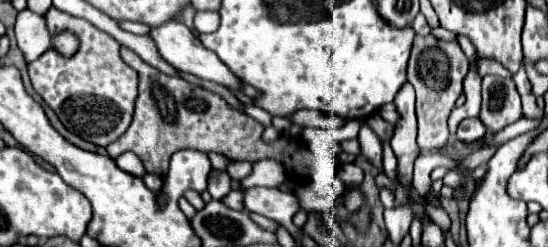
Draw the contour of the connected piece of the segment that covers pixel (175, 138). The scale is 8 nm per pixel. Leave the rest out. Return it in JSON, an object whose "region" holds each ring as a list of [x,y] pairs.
{"region":[[[121,47],[121,59],[131,65],[139,73],[139,97],[135,103],[135,115],[125,135],[121,135],[115,143],[107,147],[111,159],[117,159],[121,153],[133,151],[145,165],[145,169],[161,179],[167,177],[169,159],[175,151],[181,149],[197,149],[203,153],[215,151],[225,155],[229,161],[261,161],[261,159],[275,159],[279,161],[289,179],[297,185],[309,181],[309,171],[313,167],[313,159],[309,149],[299,145],[295,137],[279,137],[273,143],[265,143],[261,139],[263,125],[243,111],[231,107],[223,97],[211,93],[203,87],[197,87],[181,77],[171,77],[161,73],[159,69],[145,63],[137,53],[127,47]]]}

